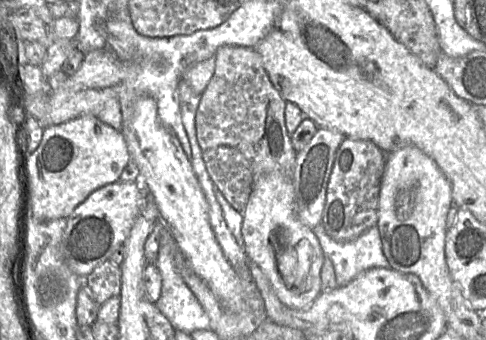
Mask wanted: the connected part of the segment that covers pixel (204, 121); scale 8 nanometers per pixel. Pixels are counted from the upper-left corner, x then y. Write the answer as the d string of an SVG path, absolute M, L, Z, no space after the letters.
M226 45L220 47L216 54L216 68L213 77L211 78L207 88L201 95L201 100L199 103L199 107L196 114L196 132L198 143L202 149L202 151L220 146L226 145L233 148L237 148L240 150L248 159L251 164L251 168L254 174L254 182L257 176L260 176L263 173L278 169L284 170L284 172L288 172L290 177L293 173L295 162L296 162L296 152L294 146L292 145L290 134L286 128L285 124L285 104L286 101L280 95L278 90L272 84L265 68L263 65L262 57L256 51L255 48L243 47L243 46L235 46L235 45Z

